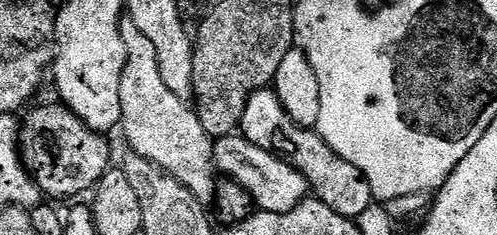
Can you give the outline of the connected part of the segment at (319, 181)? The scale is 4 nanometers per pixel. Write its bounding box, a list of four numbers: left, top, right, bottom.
[239,88,375,219]

